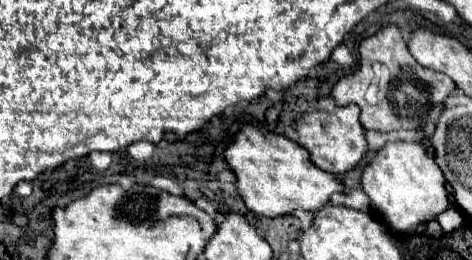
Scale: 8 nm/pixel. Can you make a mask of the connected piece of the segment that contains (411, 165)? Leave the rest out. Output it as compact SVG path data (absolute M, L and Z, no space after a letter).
M386 142L382 150L374 152L372 160L362 170L360 184L372 206L398 232L410 232L420 222L430 222L450 206L444 176L438 164L426 156L420 142Z

